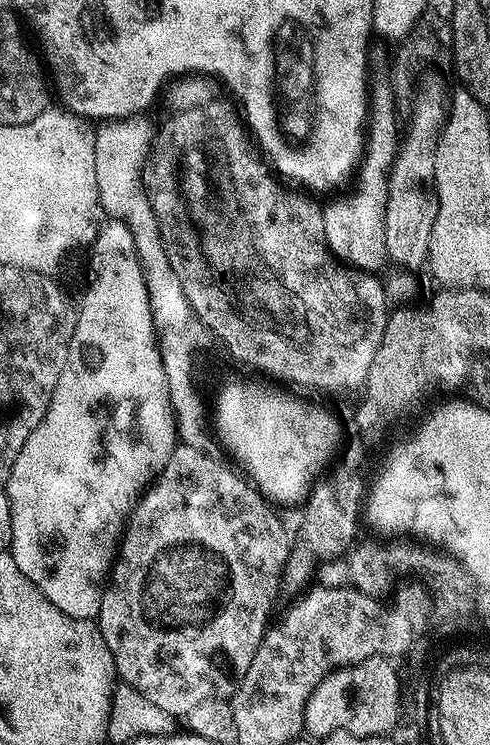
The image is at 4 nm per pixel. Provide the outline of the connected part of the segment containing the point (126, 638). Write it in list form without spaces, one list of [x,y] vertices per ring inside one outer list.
[[[177,443],[170,454],[170,462],[148,485],[148,491],[140,497],[140,501],[128,517],[120,547],[112,571],[106,581],[104,597],[100,603],[98,627],[110,654],[116,663],[116,675],[123,683],[129,684],[142,698],[154,702],[166,714],[177,718],[187,717],[188,711],[198,702],[206,702],[206,698],[222,698],[228,700],[240,684],[240,677],[250,670],[250,662],[262,642],[264,633],[270,627],[268,615],[272,612],[272,599],[282,592],[282,573],[290,551],[290,532],[284,529],[282,521],[276,517],[277,509],[270,506],[255,487],[239,471],[227,468],[220,460],[215,460],[203,447],[195,448],[189,444]]]

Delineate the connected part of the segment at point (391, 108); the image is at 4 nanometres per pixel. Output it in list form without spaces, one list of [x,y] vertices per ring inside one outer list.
[[[373,83],[370,88],[370,111],[366,117],[366,143],[354,176],[356,189],[349,196],[324,208],[324,233],[333,255],[364,272],[379,273],[379,268],[389,259],[384,241],[384,219],[388,201],[388,173],[396,161],[397,147],[396,100],[392,97],[392,88],[388,84]]]

